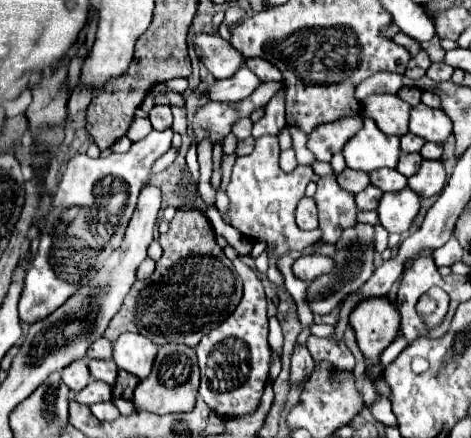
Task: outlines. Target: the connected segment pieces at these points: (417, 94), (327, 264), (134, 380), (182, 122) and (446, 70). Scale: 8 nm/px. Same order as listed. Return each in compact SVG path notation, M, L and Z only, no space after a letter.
M404 87L400 93L398 93L398 97L402 99L402 101L406 101L410 107L416 107L418 103L420 103L420 97L422 97L422 89L418 89L418 87Z
M304 255L302 259L298 259L294 265L292 265L292 271L294 275L306 279L306 281L312 281L324 273L330 273L334 269L334 261L330 257L324 257L324 255Z
M120 371L118 379L116 379L114 387L112 387L112 397L114 399L128 399L130 401L138 383L140 383L138 377L134 377L134 375L126 373L126 371Z
M172 107L172 113L174 113L174 125L172 125L172 129L174 129L176 133L184 135L184 133L186 133L186 129L188 129L186 111L184 111L184 109L178 109L178 107Z
M432 63L428 67L428 71L426 71L426 77L430 77L436 83L440 83L440 81L448 81L452 77L452 71L454 69L450 65L446 65L446 63Z

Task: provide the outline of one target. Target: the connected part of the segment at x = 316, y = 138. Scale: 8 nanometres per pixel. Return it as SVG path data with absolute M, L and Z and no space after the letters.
M346 117L326 123L308 135L308 149L318 161L330 161L332 155L340 153L344 145L360 131L362 117Z

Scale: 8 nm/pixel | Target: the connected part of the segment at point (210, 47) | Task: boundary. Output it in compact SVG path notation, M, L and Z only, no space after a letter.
M200 33L194 37L194 47L198 57L204 61L206 69L216 77L216 79L226 79L232 77L240 67L246 65L246 59L238 49L234 49L228 41L224 41L216 33Z

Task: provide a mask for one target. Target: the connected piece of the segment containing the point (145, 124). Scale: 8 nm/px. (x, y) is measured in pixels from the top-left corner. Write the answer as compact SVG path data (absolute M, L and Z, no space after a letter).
M146 117L144 119L136 119L134 125L130 125L130 127L132 129L130 129L130 133L126 137L132 139L132 141L140 141L140 139L144 139L152 131L152 123Z

